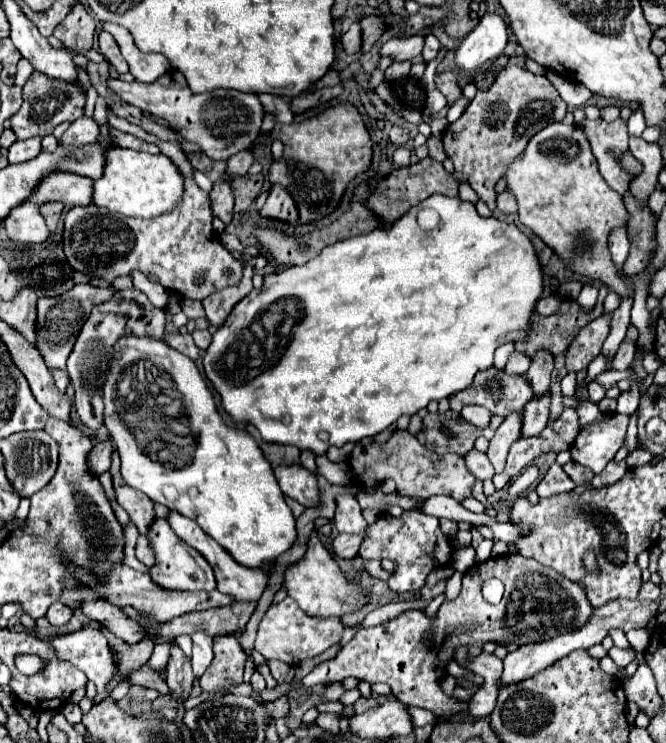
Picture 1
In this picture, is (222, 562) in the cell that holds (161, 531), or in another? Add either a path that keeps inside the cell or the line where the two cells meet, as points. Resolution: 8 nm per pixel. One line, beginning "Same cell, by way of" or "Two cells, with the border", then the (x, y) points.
Two cells, with the border (167, 521), (174, 530), (174, 533), (185, 544), (196, 549), (208, 561), (217, 581), (217, 590)

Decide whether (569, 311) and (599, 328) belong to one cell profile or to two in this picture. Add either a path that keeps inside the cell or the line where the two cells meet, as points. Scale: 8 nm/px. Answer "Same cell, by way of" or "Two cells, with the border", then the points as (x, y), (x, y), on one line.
Two cells, with the border (564, 353), (567, 352), (567, 346), (570, 346), (570, 343), (580, 332), (580, 329), (588, 326), (588, 323), (601, 317), (605, 312)

